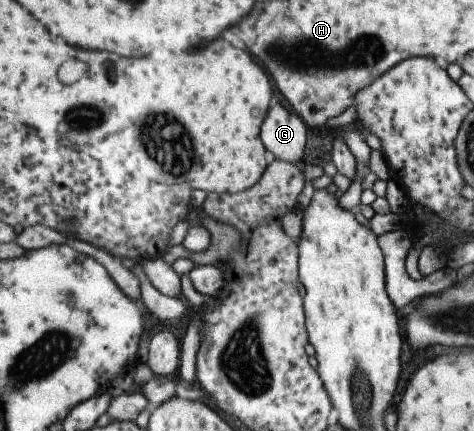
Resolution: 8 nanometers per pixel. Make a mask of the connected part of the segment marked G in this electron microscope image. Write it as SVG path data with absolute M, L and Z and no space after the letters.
M283 101L270 106L260 126L260 140L264 148L275 159L297 165L301 165L306 134L308 134L306 125Z

